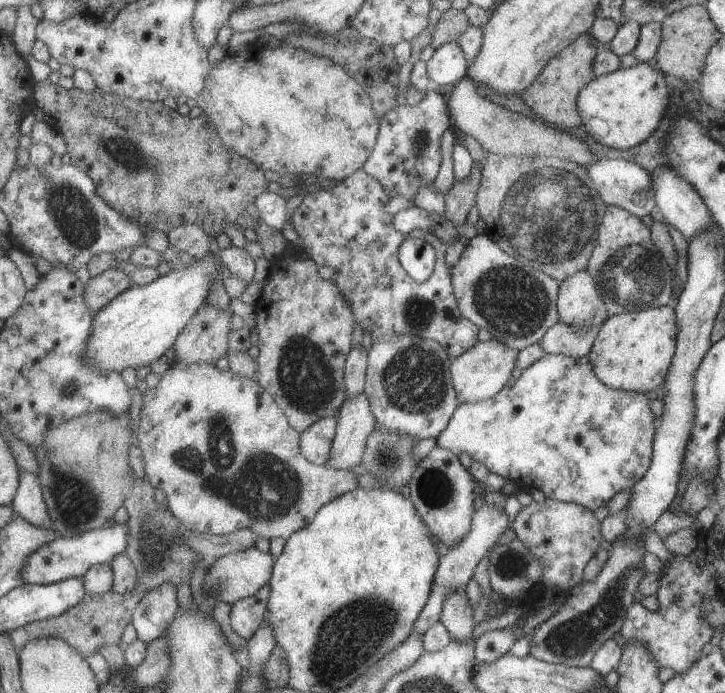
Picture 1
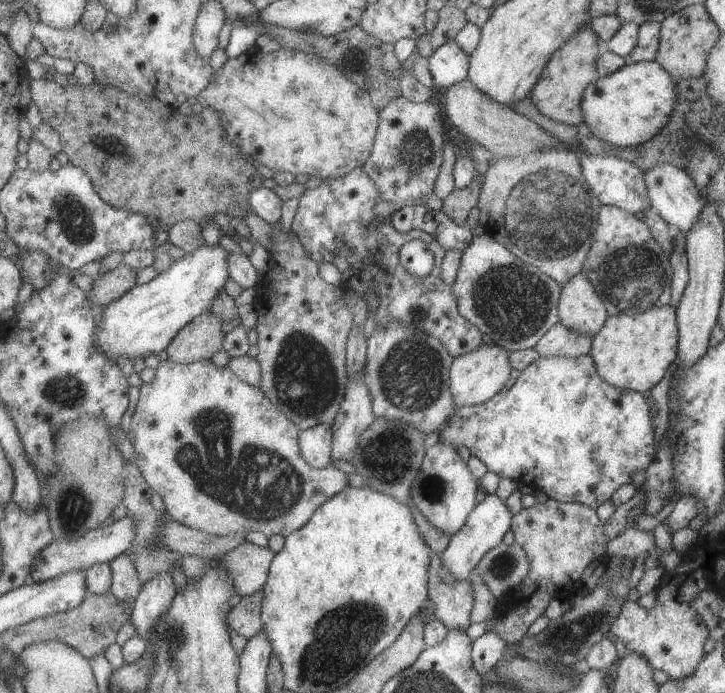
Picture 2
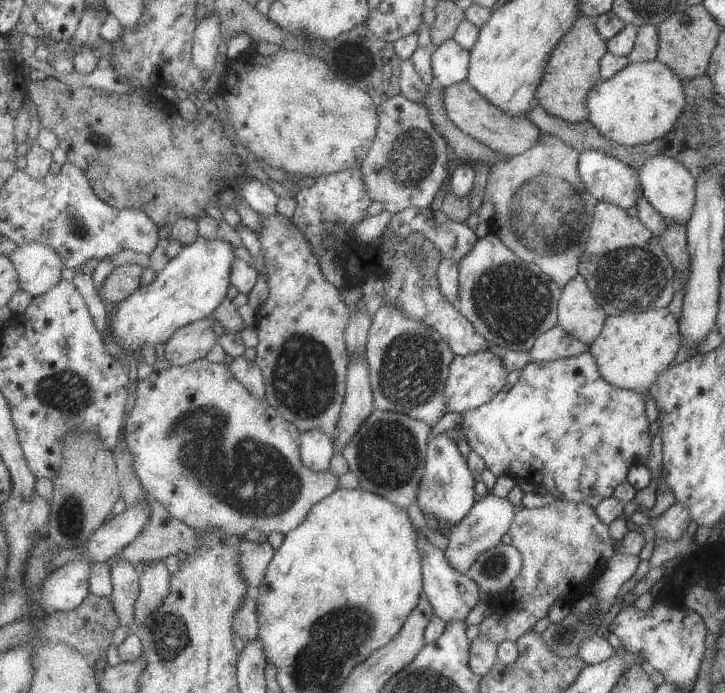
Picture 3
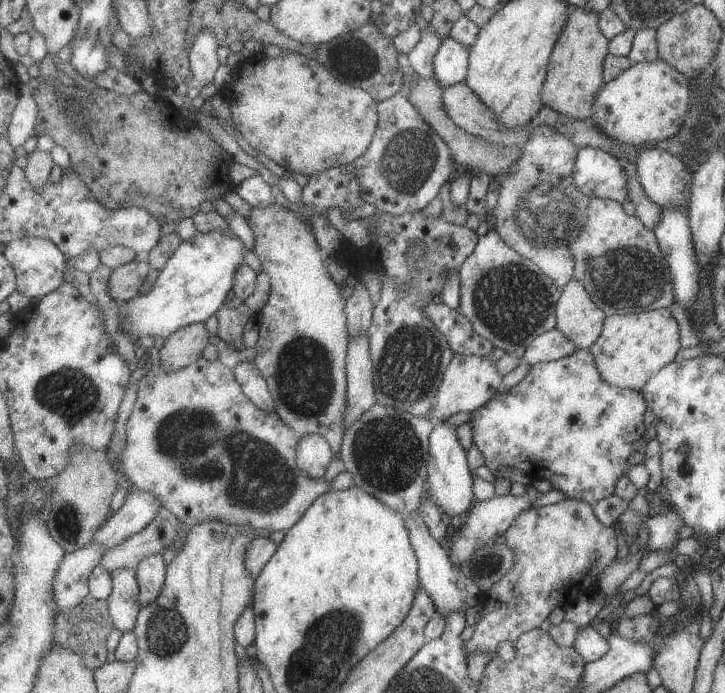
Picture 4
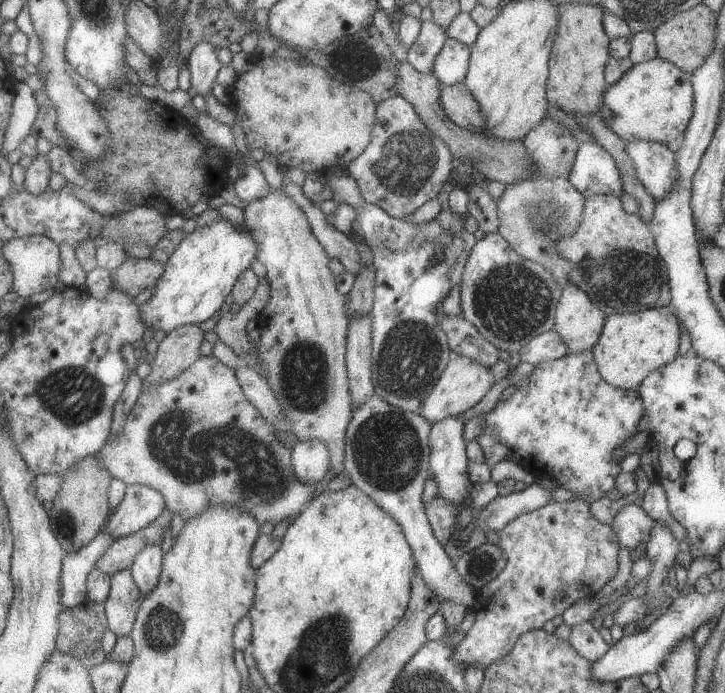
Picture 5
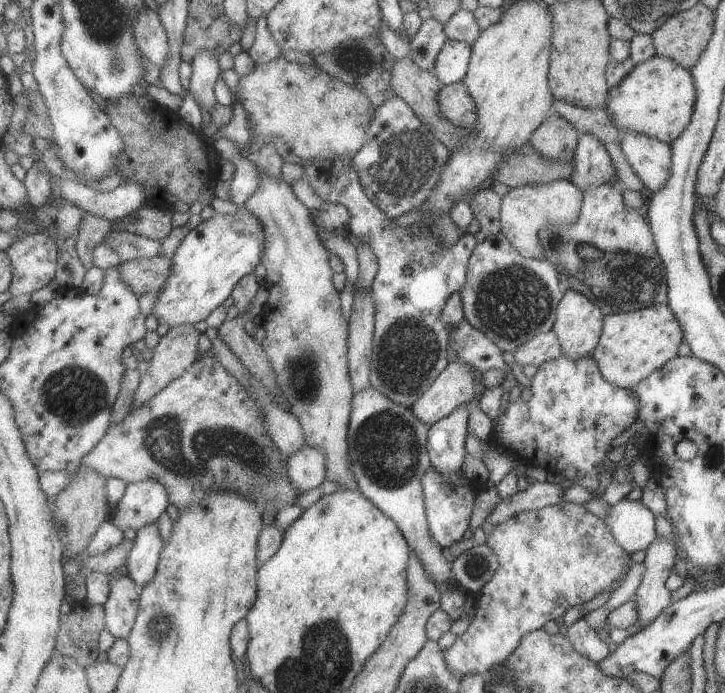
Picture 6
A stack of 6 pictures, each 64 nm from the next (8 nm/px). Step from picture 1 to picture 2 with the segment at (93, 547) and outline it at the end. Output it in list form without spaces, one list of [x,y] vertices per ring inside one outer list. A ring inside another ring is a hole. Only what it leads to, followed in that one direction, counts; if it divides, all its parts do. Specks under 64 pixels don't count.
[[[127,515],[117,522],[111,522],[105,526],[93,529],[86,533],[81,540],[69,541],[68,539],[56,540],[48,545],[42,554],[37,554],[31,570],[31,577],[34,582],[43,583],[52,579],[57,579],[72,571],[89,571],[97,564],[111,563],[121,554],[128,555],[136,538],[134,519]]]

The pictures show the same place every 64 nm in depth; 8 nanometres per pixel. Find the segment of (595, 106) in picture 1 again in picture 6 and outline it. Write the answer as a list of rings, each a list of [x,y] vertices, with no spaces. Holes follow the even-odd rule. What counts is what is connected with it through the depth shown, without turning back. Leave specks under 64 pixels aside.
[[[655,54],[637,63],[620,84],[608,89],[603,110],[618,130],[630,130],[668,145],[689,124],[695,89],[690,71]]]

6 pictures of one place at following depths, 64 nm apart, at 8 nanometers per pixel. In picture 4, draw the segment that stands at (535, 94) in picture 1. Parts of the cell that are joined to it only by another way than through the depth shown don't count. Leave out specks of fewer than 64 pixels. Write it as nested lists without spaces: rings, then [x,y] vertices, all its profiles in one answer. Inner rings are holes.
[[[568,5],[565,26],[561,28],[548,57],[541,102],[573,120],[593,118],[593,98],[597,90],[604,87],[602,64],[608,54],[608,41],[601,34],[598,22],[599,12],[587,12],[583,8]]]

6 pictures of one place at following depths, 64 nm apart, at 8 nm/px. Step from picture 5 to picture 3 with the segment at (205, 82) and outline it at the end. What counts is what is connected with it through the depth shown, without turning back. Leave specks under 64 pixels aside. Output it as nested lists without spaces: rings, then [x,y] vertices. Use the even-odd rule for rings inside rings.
[[[211,14],[198,22],[194,37],[193,62],[207,76],[210,76],[215,68],[215,58],[219,54],[221,42],[221,18]]]

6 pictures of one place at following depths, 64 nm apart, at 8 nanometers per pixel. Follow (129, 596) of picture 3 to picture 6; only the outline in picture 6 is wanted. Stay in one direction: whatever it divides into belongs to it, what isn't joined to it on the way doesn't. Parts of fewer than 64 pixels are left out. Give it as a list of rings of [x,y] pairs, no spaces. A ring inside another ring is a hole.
[[[129,574],[112,577],[109,600],[106,608],[106,628],[116,639],[131,636],[141,606],[142,587]]]

